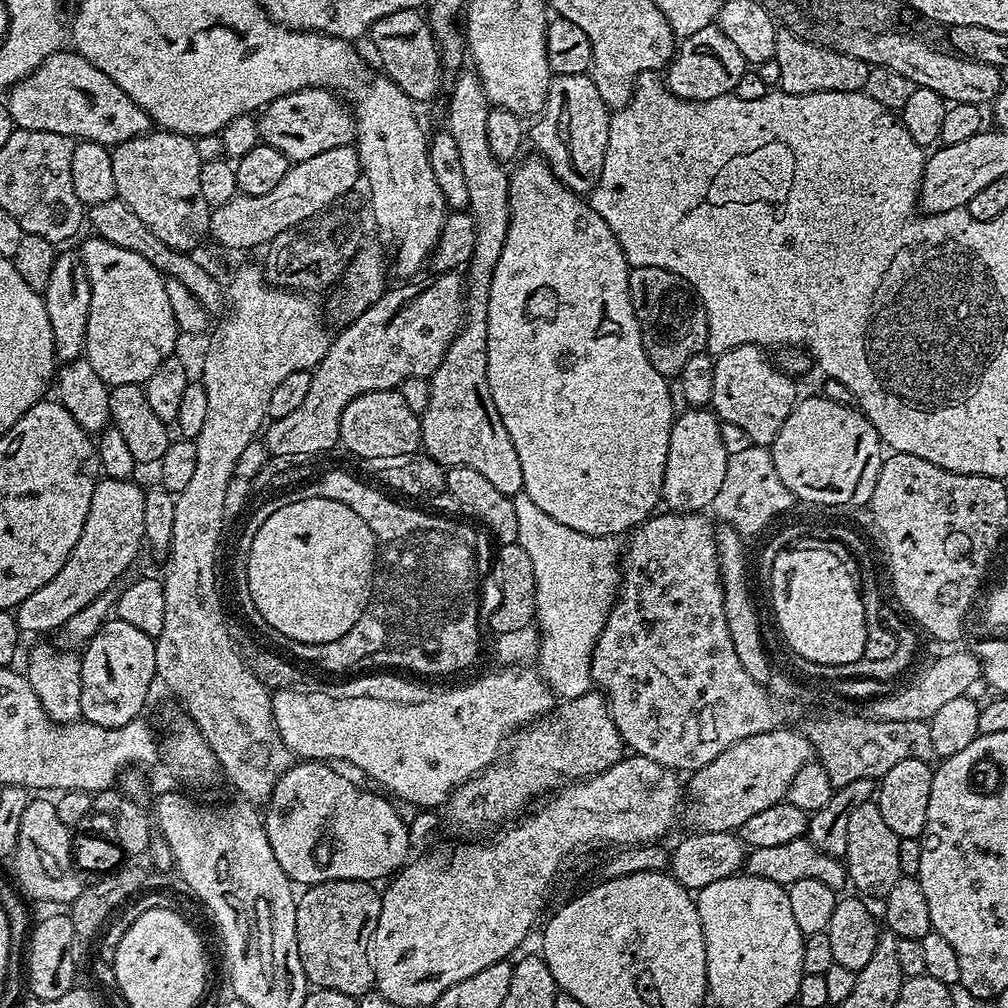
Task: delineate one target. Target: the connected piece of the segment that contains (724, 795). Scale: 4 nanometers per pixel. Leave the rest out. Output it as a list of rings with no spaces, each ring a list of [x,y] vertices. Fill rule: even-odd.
[[[791,726],[766,730],[766,734],[754,734],[750,738],[742,738],[730,746],[730,750],[722,750],[714,762],[702,766],[691,773],[686,784],[686,792],[692,795],[692,805],[687,805],[686,816],[692,819],[692,828],[698,832],[736,832],[754,814],[767,810],[770,806],[781,803],[787,797],[790,782],[794,774],[802,770],[813,759],[812,744],[803,731],[795,732]]]

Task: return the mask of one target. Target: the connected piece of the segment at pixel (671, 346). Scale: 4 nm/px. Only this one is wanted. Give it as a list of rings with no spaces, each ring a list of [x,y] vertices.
[[[658,266],[632,268],[628,273],[628,285],[650,366],[666,378],[679,377],[682,366],[708,347],[706,310],[700,305],[700,299],[678,274]]]

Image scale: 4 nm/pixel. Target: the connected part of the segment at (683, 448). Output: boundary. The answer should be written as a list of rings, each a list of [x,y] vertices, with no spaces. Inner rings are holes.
[[[685,407],[684,413],[677,415],[672,421],[670,430],[670,450],[666,454],[666,474],[662,478],[662,504],[665,509],[673,512],[699,512],[711,509],[714,498],[721,489],[722,481],[725,480],[726,464],[728,455],[726,446],[722,446],[721,421],[715,412],[708,408]]]

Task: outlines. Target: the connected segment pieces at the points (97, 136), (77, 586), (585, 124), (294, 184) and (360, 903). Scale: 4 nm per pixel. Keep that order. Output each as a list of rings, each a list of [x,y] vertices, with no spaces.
[[[61,50],[47,56],[29,76],[24,76],[13,88],[8,89],[6,103],[16,128],[31,132],[66,134],[77,141],[92,140],[95,144],[105,146],[115,146],[135,136],[142,136],[150,128],[148,115],[142,110],[142,106],[135,104],[130,94],[126,94],[126,90],[118,86],[118,82],[106,78],[102,70],[86,62],[86,58],[82,58],[74,50]]]
[[[97,479],[94,498],[90,498],[90,514],[86,514],[86,526],[82,526],[82,538],[78,538],[78,546],[74,546],[70,558],[66,558],[66,566],[62,566],[42,590],[34,590],[30,598],[14,609],[21,633],[63,629],[66,621],[74,618],[78,610],[86,610],[94,598],[113,587],[115,580],[135,562],[140,544],[142,548],[145,543],[142,526],[145,489],[136,483],[135,479]]]
[[[553,75],[548,87],[548,100],[544,103],[542,115],[531,125],[530,140],[536,143],[539,155],[552,167],[552,172],[565,184],[571,192],[590,194],[598,186],[602,178],[602,162],[606,162],[606,142],[610,138],[610,122],[612,117],[606,102],[602,102],[602,94],[598,94],[598,86],[594,86],[591,75],[565,76]]]
[[[352,144],[334,146],[334,150],[322,150],[322,154],[314,154],[314,158],[295,161],[286,170],[286,178],[270,190],[270,194],[246,196],[238,194],[226,202],[226,206],[211,209],[212,222],[210,225],[211,239],[216,239],[224,248],[256,248],[259,244],[271,245],[283,232],[299,229],[313,218],[319,217],[323,208],[331,209],[335,200],[340,200],[356,183],[361,183],[360,159]]]
[[[331,880],[330,882],[322,882],[321,884],[313,884],[305,887],[299,893],[296,901],[296,914],[297,914],[297,942],[298,953],[301,955],[302,968],[305,971],[305,978],[308,980],[309,985],[316,988],[325,988],[326,990],[338,990],[347,996],[355,996],[357,998],[368,995],[373,991],[376,983],[376,975],[372,969],[372,935],[378,926],[378,914],[382,910],[382,902],[380,901],[381,893],[376,892],[377,885],[367,880]]]

